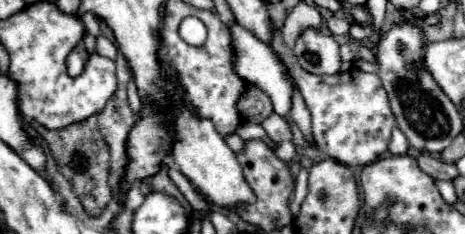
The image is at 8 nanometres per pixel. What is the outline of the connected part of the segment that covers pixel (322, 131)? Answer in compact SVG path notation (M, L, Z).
M274 30L272 46L284 58L284 62L288 62L288 70L296 80L296 86L300 86L300 92L312 114L316 148L346 166L366 166L386 154L392 130L396 128L396 118L390 110L388 94L380 86L380 78L376 74L366 74L358 68L352 68L334 76L316 76L300 68L292 48L284 44L278 30Z

